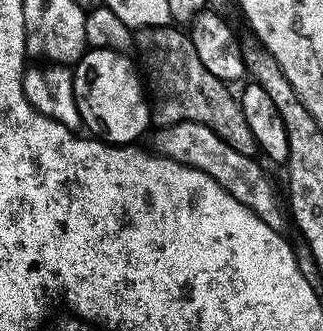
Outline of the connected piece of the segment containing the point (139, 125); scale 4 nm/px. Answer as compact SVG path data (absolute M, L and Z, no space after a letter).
M92 47L84 51L78 63L74 64L73 93L77 109L81 113L83 127L94 138L105 143L131 145L152 126L151 105L145 94L145 83L141 71L130 54L109 48Z

